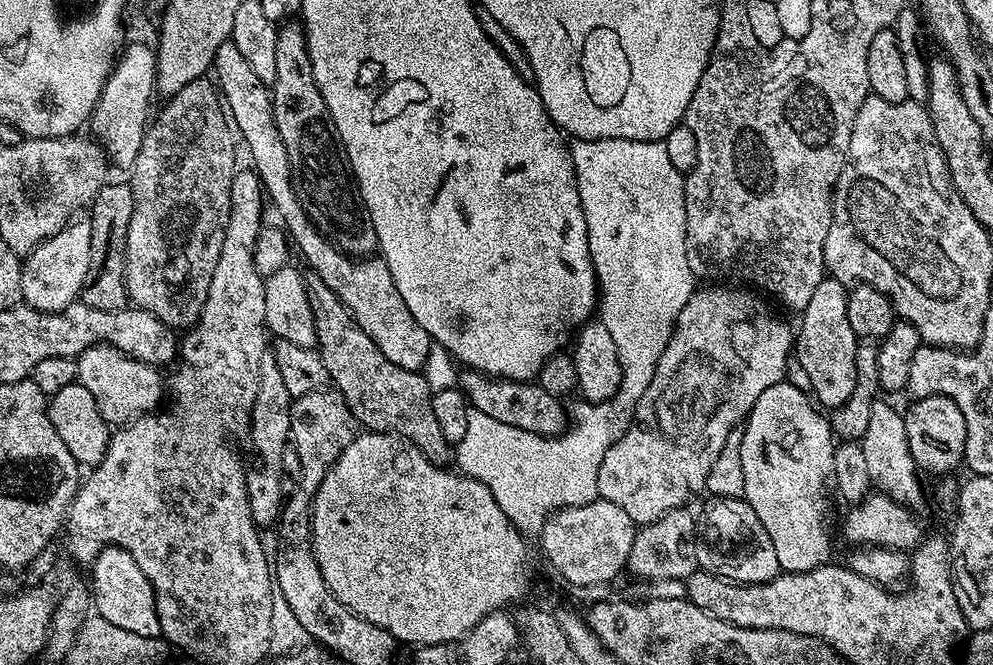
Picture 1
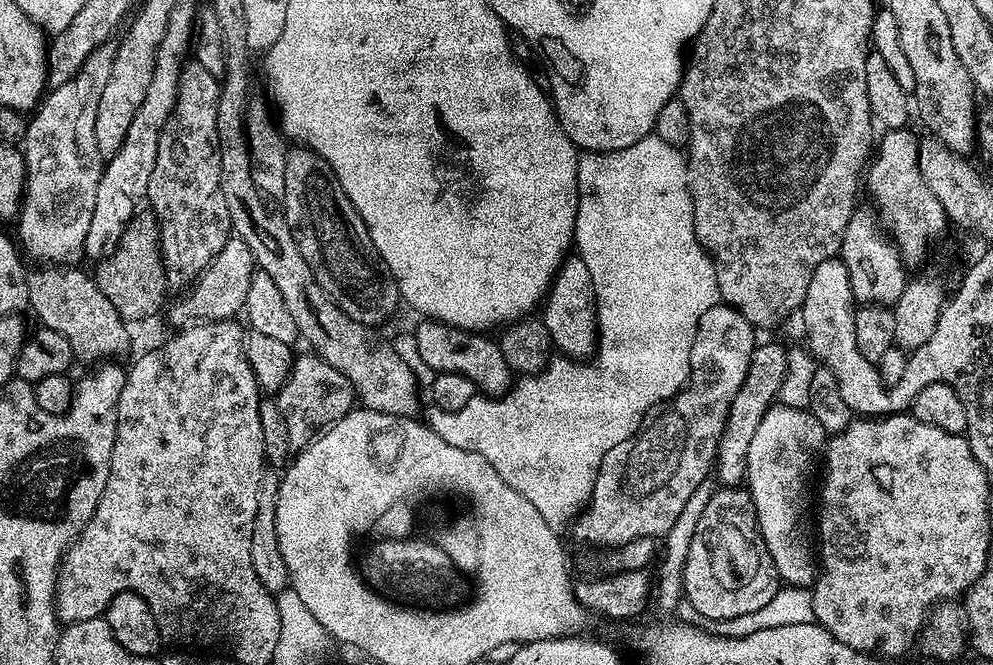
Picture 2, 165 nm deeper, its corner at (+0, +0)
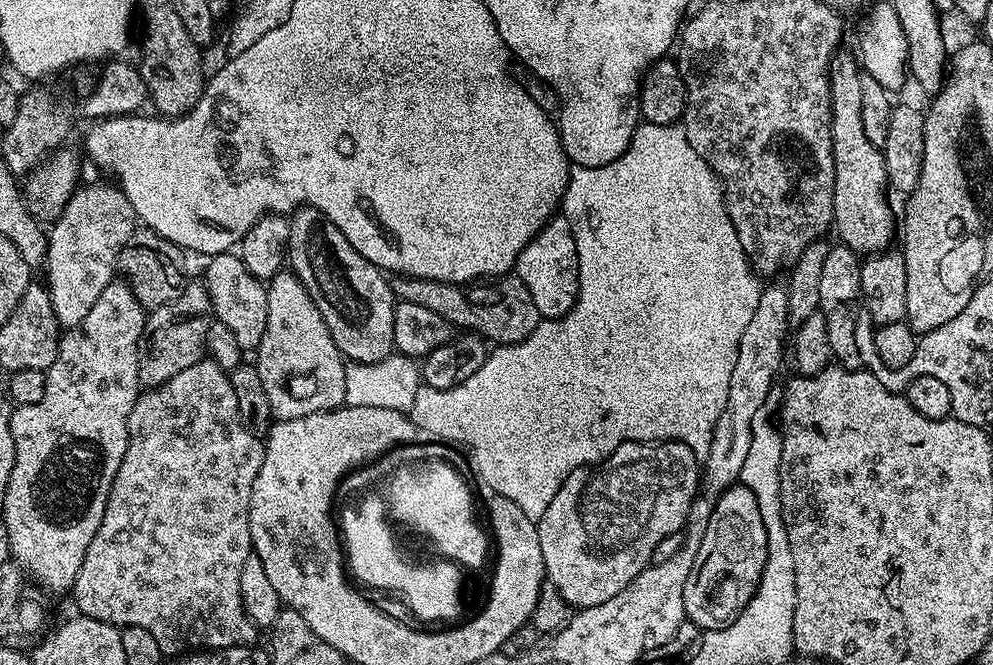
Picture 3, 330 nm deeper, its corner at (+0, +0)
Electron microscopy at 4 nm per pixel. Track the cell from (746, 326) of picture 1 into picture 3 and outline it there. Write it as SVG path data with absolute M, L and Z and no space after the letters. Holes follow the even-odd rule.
M631 440L622 446L618 446L618 450L611 452L608 459L599 466L574 470L564 479L558 494L554 494L550 506L546 506L546 514L542 514L542 518L536 526L538 542L542 546L542 562L544 563L546 580L557 588L558 594L573 609L579 610L590 606L602 606L602 602L610 602L610 598L614 598L614 594L622 594L622 590L626 590L626 586L630 586L630 582L634 582L634 578L638 578L638 574L642 574L642 570L652 564L652 555L658 546L658 542L662 542L662 538L677 535L687 525L692 502L697 495L698 456L697 453L690 451L685 444Z

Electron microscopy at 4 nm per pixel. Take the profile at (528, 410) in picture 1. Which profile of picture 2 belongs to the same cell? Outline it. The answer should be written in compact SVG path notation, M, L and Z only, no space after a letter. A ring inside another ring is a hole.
M427 318L419 321L421 324L414 328L417 338L419 355L430 368L438 372L462 374L474 382L474 386L485 396L503 396L514 383L514 374L510 366L506 366L506 358L502 358L502 350L491 335L478 332L467 332L441 320Z

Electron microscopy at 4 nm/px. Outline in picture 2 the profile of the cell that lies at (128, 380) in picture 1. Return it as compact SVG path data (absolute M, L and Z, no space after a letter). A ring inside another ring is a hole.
M36 266L28 272L28 308L30 312L40 319L39 323L50 330L58 330L66 342L70 342L73 357L77 361L92 360L91 362L104 362L109 358L120 358L128 348L129 325L114 310L110 298L98 290L95 279L88 276L80 266Z

